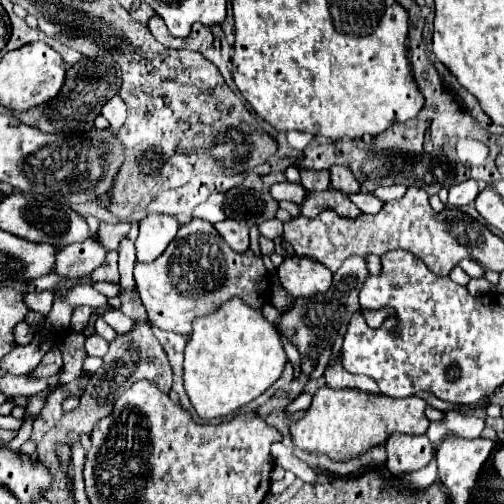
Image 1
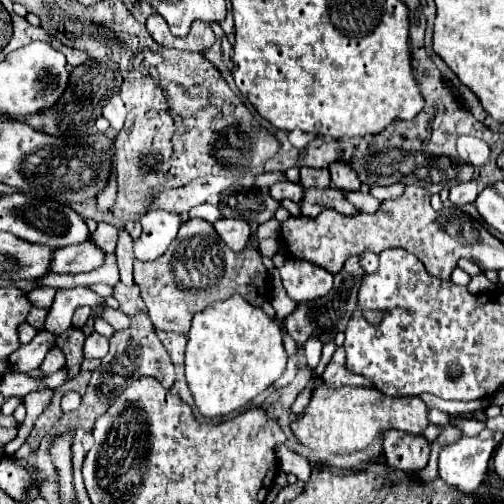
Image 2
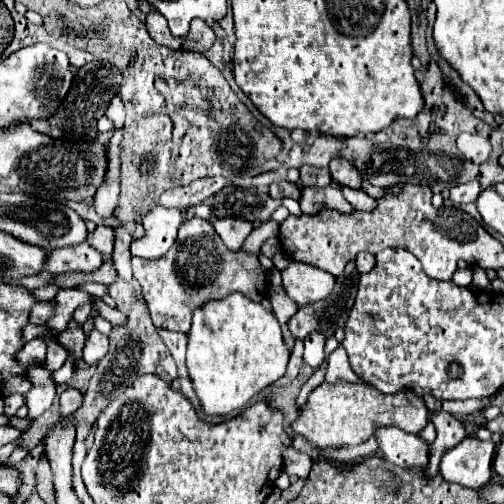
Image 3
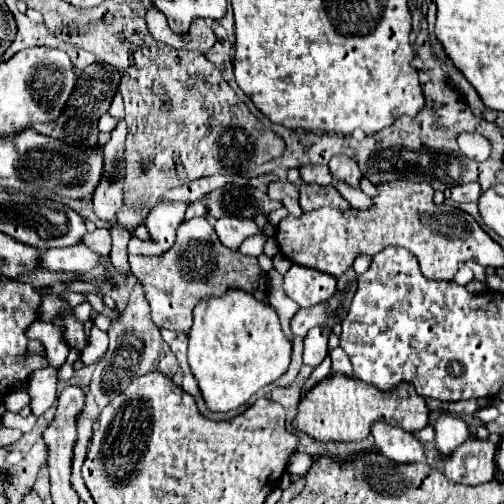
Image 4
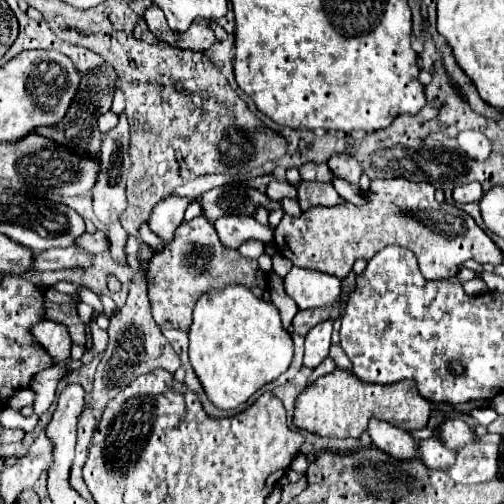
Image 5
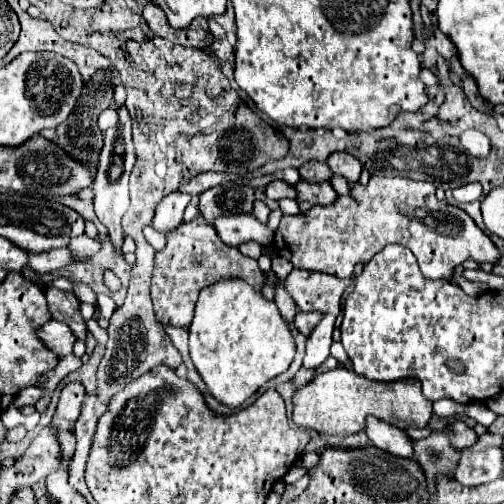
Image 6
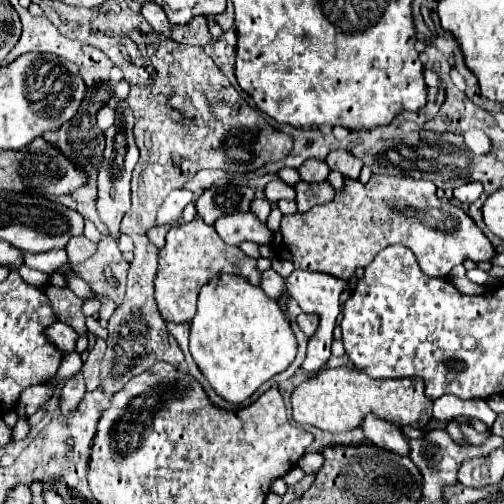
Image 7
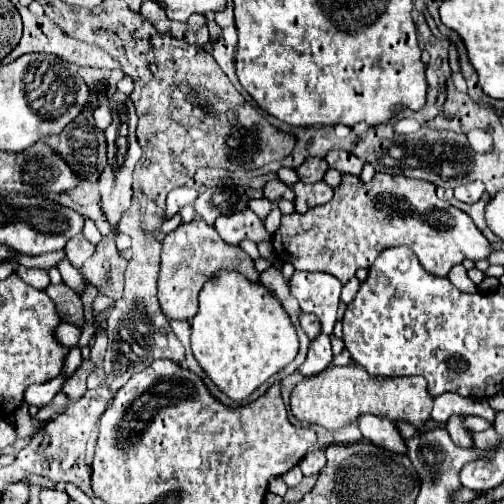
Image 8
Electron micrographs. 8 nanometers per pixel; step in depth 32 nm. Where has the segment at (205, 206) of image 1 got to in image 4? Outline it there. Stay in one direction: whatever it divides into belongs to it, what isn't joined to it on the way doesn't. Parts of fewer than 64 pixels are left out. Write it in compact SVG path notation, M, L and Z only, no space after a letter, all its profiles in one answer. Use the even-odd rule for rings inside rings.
M202 201L195 202L187 207L185 212L185 220L191 220L194 217L206 217L207 208Z

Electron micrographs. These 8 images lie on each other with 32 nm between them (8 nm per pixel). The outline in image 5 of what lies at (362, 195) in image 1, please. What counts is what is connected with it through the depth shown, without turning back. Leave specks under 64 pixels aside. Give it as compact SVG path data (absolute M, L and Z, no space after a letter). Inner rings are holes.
M332 180L332 186L336 188L336 192L344 198L344 200L350 200L350 202L358 202L358 204L364 204L364 198L346 182L346 180Z

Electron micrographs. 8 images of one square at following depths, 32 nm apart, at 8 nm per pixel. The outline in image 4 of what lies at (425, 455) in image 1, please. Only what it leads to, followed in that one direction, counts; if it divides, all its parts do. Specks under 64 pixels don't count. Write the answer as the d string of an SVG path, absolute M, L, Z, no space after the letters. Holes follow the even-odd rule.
M374 424L372 436L376 440L376 448L396 464L418 464L426 462L424 442L420 442L414 434L400 430L390 424Z

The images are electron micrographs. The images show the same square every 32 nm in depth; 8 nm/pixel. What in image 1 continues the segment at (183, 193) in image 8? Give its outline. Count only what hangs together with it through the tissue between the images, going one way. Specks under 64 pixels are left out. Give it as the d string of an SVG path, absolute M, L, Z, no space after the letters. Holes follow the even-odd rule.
M150 214L144 220L140 220L140 234L136 240L138 262L146 264L156 260L174 240L176 232L178 232L178 224L170 216Z

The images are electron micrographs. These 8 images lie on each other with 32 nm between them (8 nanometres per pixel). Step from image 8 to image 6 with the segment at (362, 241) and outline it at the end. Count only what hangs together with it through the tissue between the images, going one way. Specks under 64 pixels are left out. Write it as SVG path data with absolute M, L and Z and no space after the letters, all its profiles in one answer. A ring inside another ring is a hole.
M372 176L368 186L360 186L360 184L352 186L354 198L340 196L336 204L310 208L308 212L302 212L300 216L282 216L282 222L274 234L272 248L278 256L290 260L296 268L316 270L316 272L332 274L338 278L350 278L358 262L368 264L372 256L378 254L388 244L402 244L410 248L414 256L418 258L418 266L422 274L432 280L452 278L454 268L460 266L468 258L476 260L478 264L482 262L496 264L500 260L500 252L492 244L492 240L474 224L474 220L464 210L460 210L458 206L450 206L446 202L438 202L434 192L436 192L436 186L432 182Z

